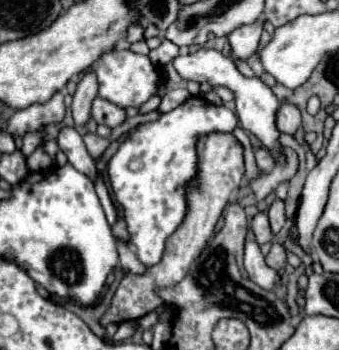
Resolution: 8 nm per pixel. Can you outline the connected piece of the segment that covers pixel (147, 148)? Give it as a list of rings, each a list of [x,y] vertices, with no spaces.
[[[190,96],[156,122],[138,124],[110,158],[108,180],[112,194],[122,206],[130,244],[134,244],[136,256],[146,268],[162,260],[166,240],[184,222],[188,212],[186,190],[198,172],[196,140],[208,132],[232,132],[236,126],[238,120],[232,110],[214,106],[200,96]]]

